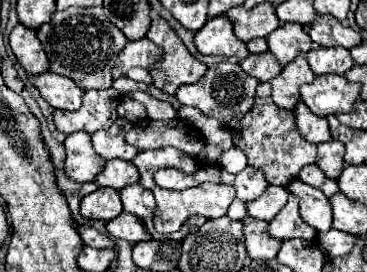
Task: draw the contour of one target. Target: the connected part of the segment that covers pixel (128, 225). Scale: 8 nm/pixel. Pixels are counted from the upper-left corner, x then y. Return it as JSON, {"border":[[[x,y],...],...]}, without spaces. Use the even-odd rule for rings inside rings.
{"border":[[[121,213],[115,219],[107,221],[107,233],[113,239],[125,239],[129,243],[139,243],[139,241],[151,239],[151,235],[145,229],[145,225],[141,223],[141,219],[137,219],[135,215],[129,215],[129,213]]]}

